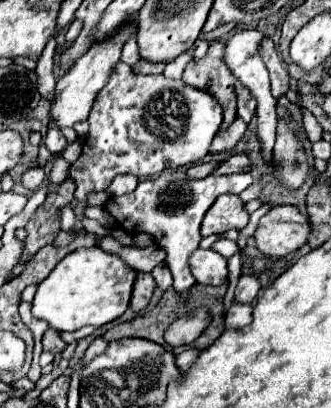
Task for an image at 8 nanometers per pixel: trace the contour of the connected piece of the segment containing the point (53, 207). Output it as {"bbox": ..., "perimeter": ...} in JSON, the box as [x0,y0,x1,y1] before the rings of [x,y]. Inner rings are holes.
{"bbox":[20,179,74,263],"perimeter":[[[72,179],[64,181],[64,185],[58,189],[58,193],[50,193],[46,201],[38,207],[34,217],[28,221],[26,229],[26,239],[24,239],[24,249],[20,255],[20,263],[30,261],[42,245],[48,245],[56,239],[60,231],[60,209],[62,205],[70,203],[74,199],[74,183]]]}

